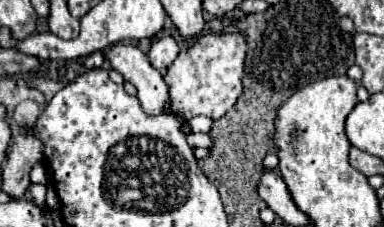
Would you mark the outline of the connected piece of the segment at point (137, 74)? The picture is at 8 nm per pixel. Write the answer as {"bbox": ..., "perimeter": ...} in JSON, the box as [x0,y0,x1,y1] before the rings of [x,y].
{"bbox":[103,44,167,114],"perimeter":[[[115,44],[103,50],[103,56],[113,70],[123,74],[123,78],[137,88],[137,98],[145,114],[161,114],[167,110],[167,86],[139,48]]]}

